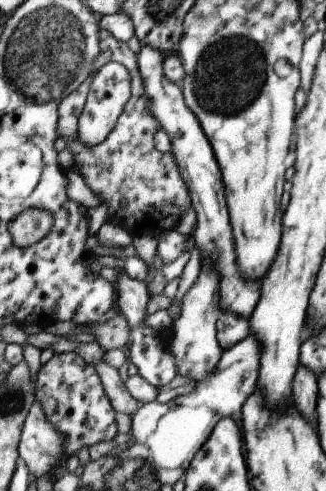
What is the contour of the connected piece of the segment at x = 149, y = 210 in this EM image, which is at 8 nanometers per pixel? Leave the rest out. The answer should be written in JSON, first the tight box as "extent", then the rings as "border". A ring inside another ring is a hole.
{"extent":[56,27,190,239],"border":[[[99,27],[98,29],[99,39],[99,52],[95,59],[92,60],[92,67],[99,67],[102,64],[109,61],[120,63],[126,68],[130,78],[130,95],[122,108],[122,113],[118,116],[112,131],[106,135],[104,141],[98,145],[92,147],[86,147],[82,145],[77,139],[77,119],[80,112],[83,109],[86,100],[86,94],[88,92],[90,83],[94,71],[90,72],[88,76],[78,85],[78,87],[72,92],[62,98],[62,101],[58,103],[57,107],[57,124],[56,124],[56,135],[64,139],[65,147],[72,154],[74,168],[83,179],[83,184],[88,187],[92,192],[92,195],[107,205],[107,212],[105,215],[105,221],[114,222],[124,228],[131,237],[140,237],[140,235],[150,235],[155,239],[158,239],[160,235],[164,235],[170,230],[174,230],[180,215],[190,207],[189,195],[183,182],[183,179],[176,177],[176,171],[179,169],[177,165],[170,161],[162,161],[164,157],[162,152],[159,152],[153,144],[153,137],[156,130],[159,129],[158,122],[151,116],[149,111],[148,101],[146,93],[143,90],[142,80],[136,65],[136,54],[132,53],[132,50],[127,46],[127,42],[117,40],[109,31]],[[120,200],[126,201],[126,208],[121,211]]]}

